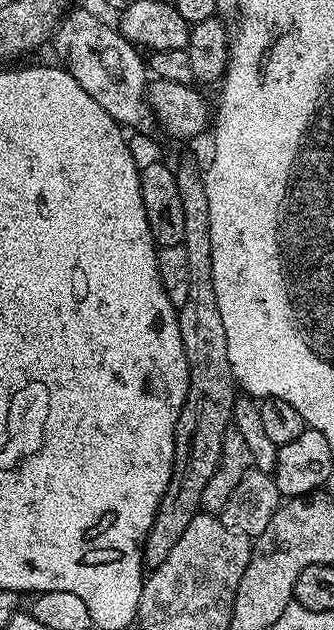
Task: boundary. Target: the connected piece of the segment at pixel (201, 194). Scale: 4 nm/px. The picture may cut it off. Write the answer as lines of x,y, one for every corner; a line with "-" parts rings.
190,164
177,165
176,175
180,186
180,202
184,205
184,238
181,245
188,254
190,279
188,298
177,309
180,342
184,342
184,354
188,358
188,394
184,398
174,431
172,478
168,482
168,490
164,490
164,498
160,498
156,518
143,545
143,563
152,570
168,558
172,546
176,546
180,534
184,534
188,522
199,515
204,486
208,486
208,478
216,474
220,446
224,446
224,434
232,427
236,399
234,375
228,362
228,340
224,338
224,326
220,322
220,308
216,306
212,282
212,238
206,181
203,173
197,172

